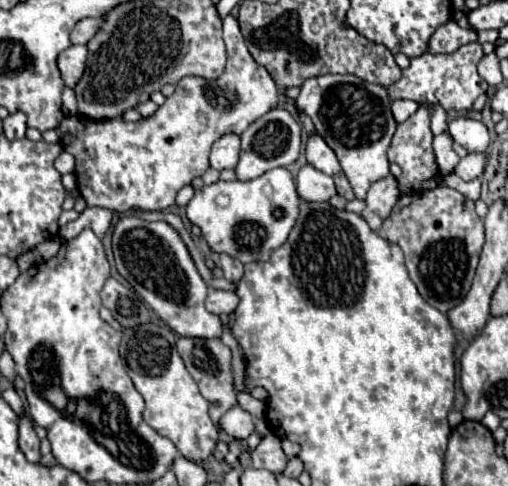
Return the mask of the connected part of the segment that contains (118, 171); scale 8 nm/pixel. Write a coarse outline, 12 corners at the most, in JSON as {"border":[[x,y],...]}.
{"border":[[226,16],[226,68],[138,122],[66,116],[88,206],[160,212],[278,102]]}

